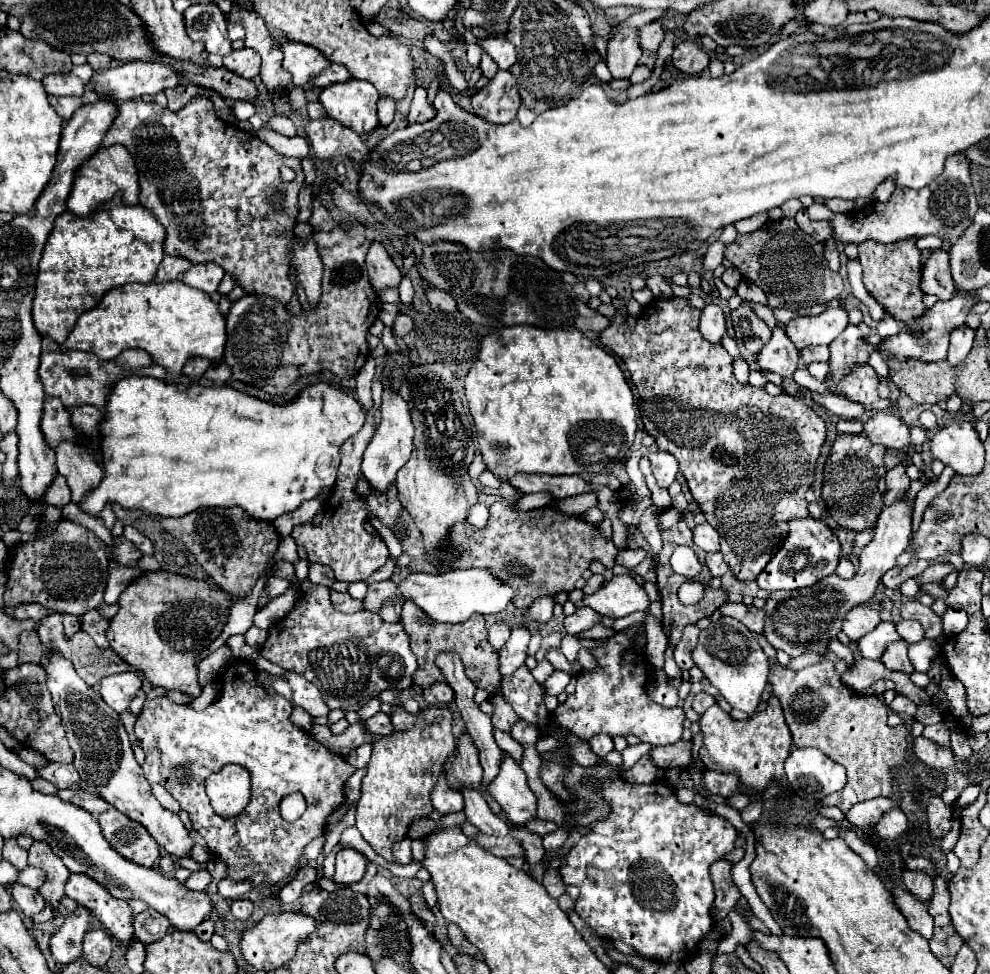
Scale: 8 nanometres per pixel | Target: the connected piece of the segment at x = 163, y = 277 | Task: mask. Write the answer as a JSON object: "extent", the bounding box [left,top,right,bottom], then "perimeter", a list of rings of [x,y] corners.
{"extent":[154,256,192,282],"perimeter":[[[164,256],[160,266],[158,266],[158,274],[154,282],[170,282],[180,278],[188,268],[192,266],[192,262],[188,262],[188,258],[180,258],[180,256]]]}

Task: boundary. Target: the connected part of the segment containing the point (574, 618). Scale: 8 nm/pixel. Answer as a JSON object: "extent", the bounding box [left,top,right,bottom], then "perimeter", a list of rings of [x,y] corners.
{"extent":[564,606,602,634],"perimeter":[[[582,606],[582,608],[578,608],[572,616],[568,616],[566,620],[564,620],[564,626],[566,626],[566,632],[568,634],[580,634],[580,632],[584,632],[584,630],[590,630],[590,628],[594,628],[596,624],[600,624],[602,622],[602,616],[600,614],[596,614],[592,608],[588,608],[588,606]]]}

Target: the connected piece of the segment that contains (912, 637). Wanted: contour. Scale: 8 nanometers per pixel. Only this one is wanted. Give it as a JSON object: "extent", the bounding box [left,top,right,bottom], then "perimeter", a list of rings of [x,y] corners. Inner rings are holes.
{"extent":[896,620,924,644],"perimeter":[[[900,620],[900,622],[896,622],[896,630],[898,630],[900,638],[906,640],[908,644],[920,642],[924,638],[924,630],[916,620]]]}

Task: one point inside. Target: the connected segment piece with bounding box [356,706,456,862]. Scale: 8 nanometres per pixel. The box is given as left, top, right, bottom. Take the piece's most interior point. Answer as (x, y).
(405, 766)

